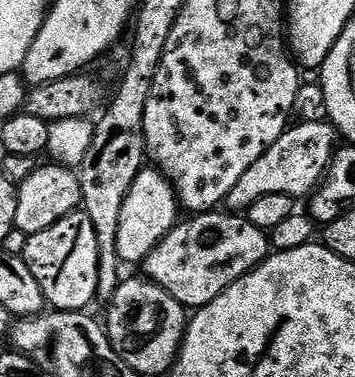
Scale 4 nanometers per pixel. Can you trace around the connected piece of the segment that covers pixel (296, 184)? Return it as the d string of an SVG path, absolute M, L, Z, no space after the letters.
M330 122L299 123L288 126L281 138L273 141L273 145L241 176L241 181L233 185L227 194L225 207L231 213L245 213L253 205L253 201L261 201L261 197L270 195L289 195L292 197L310 196L323 181L327 169L331 165L331 156L337 150L337 132Z

